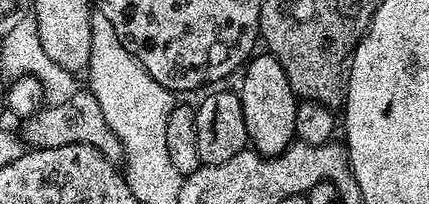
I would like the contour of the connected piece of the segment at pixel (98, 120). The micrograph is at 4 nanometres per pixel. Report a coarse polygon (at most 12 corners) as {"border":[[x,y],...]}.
{"border":[[78,91],[24,118],[34,149],[90,145],[125,155],[99,101]]}

